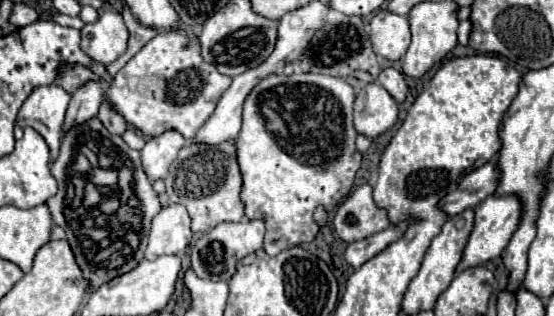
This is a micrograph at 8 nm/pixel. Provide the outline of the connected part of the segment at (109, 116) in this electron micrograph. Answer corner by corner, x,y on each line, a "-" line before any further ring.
103,103
101,105
101,121
103,121
103,125
113,133
113,135
123,135
125,133
125,129
127,129
127,123
125,123
125,119
121,117
121,115
117,115
107,103

